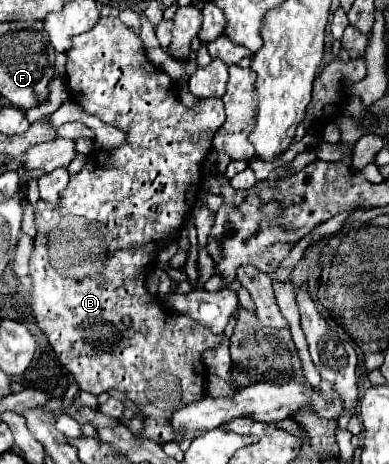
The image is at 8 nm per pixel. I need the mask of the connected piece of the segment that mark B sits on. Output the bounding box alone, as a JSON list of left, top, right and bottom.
[30,17,224,445]

